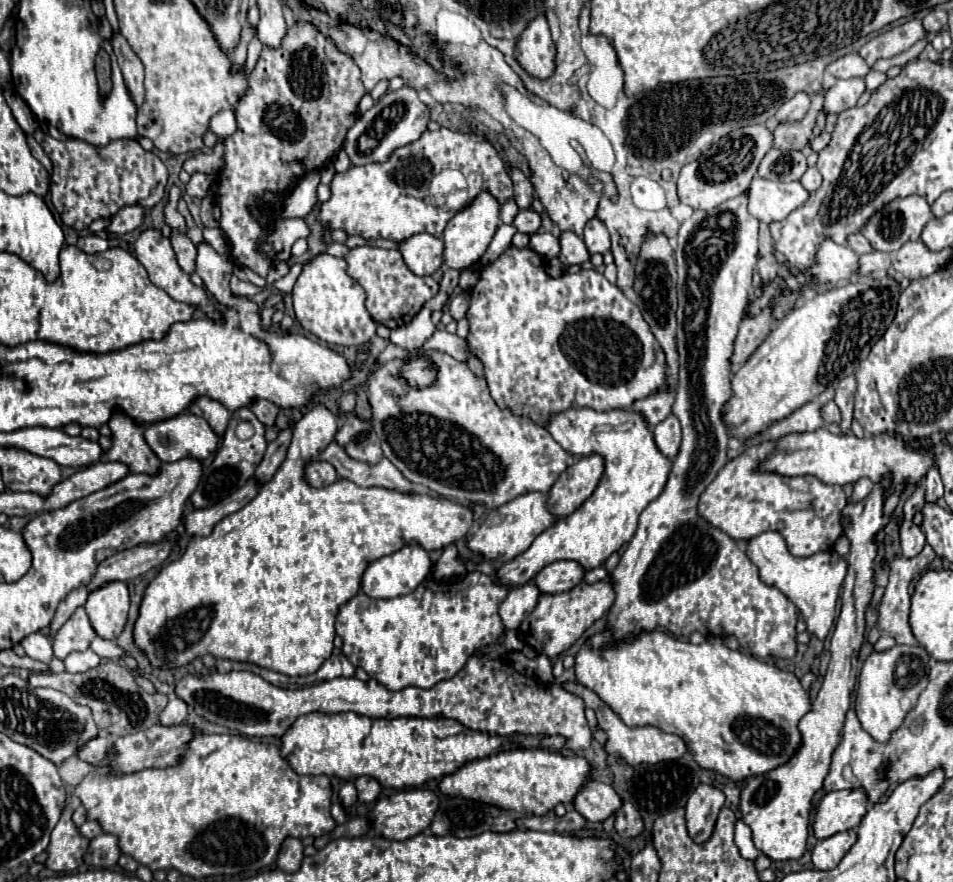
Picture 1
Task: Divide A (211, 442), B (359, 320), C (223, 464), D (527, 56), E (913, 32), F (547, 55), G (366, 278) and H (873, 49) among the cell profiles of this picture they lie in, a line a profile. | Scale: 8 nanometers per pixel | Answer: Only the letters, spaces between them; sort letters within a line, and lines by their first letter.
A
B
C
D F
E H
G

